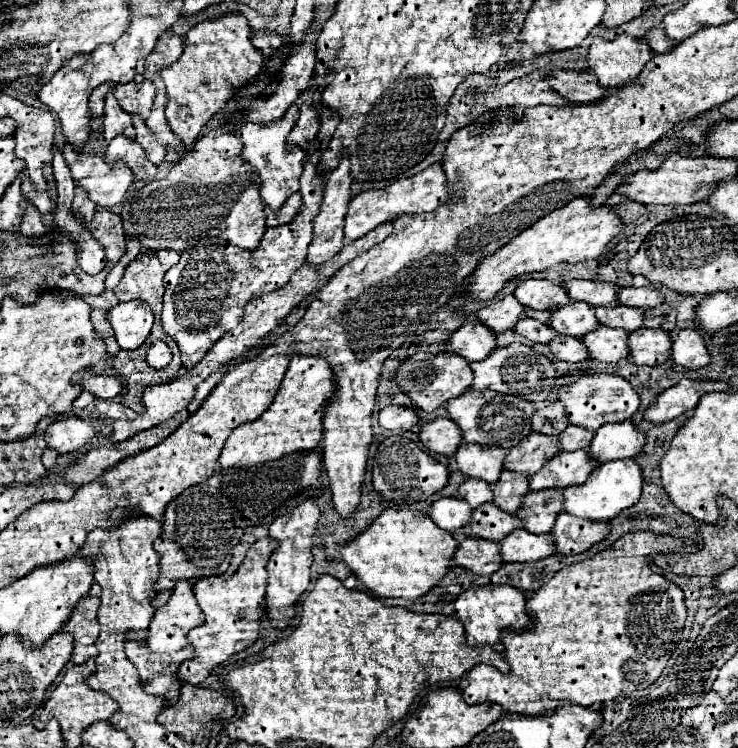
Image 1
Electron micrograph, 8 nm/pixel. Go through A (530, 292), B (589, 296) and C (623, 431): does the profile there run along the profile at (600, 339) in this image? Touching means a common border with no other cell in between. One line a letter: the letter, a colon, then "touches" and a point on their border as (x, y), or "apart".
A: apart
B: apart
C: apart

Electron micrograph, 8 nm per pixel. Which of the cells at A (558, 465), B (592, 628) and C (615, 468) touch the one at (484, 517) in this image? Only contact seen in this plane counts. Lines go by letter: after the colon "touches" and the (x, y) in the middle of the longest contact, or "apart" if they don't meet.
A: apart
B: apart
C: apart

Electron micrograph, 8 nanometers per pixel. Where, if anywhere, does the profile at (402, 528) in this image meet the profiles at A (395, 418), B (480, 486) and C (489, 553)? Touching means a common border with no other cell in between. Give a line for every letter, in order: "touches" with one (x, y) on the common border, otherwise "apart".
A: apart
B: apart
C: touches (454, 552)

